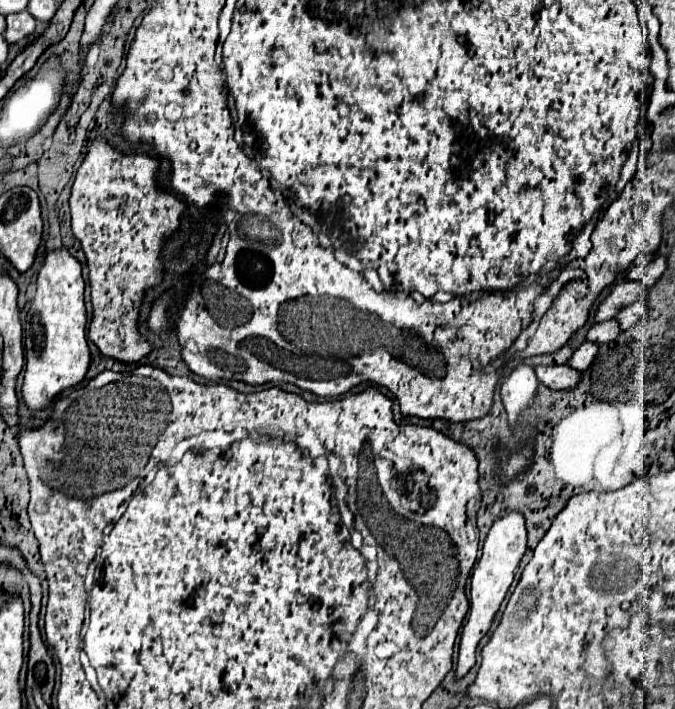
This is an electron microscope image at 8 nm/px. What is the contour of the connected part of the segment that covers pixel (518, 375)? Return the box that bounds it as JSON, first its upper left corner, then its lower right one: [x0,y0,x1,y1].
[500,364,538,426]

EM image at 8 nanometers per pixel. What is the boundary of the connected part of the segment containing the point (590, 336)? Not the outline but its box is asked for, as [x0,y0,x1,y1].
[586,320,620,344]

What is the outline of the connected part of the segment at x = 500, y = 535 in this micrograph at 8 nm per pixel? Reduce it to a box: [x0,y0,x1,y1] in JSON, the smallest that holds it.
[454,514,526,678]

